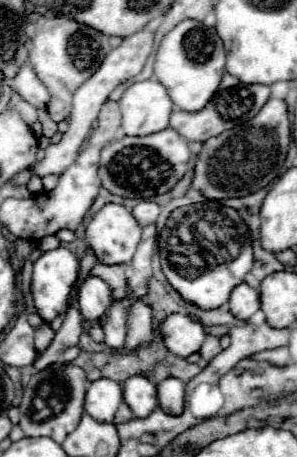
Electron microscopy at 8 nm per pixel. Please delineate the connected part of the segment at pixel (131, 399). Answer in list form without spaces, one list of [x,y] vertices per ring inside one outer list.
[[[134,375],[124,381],[124,401],[134,417],[148,417],[158,405],[156,385],[152,385],[142,375]]]

